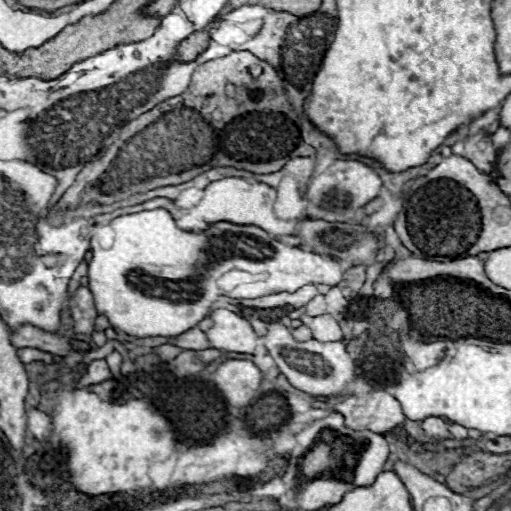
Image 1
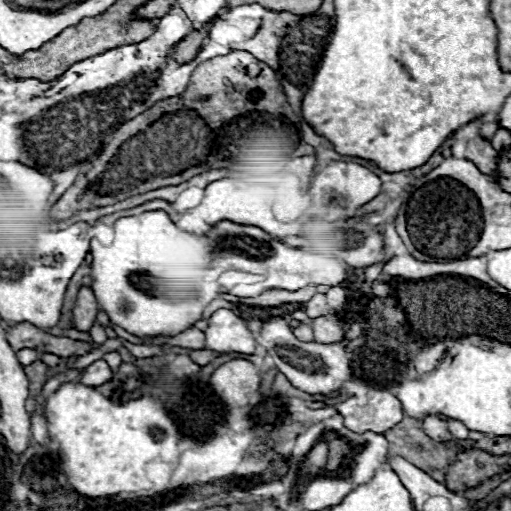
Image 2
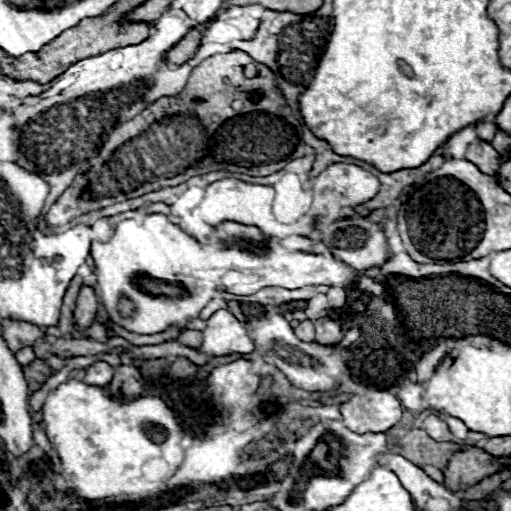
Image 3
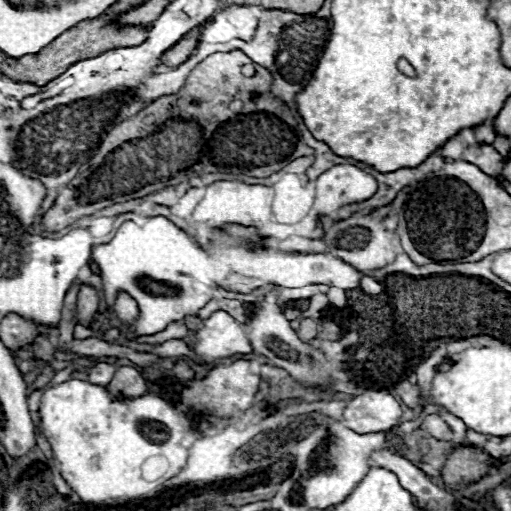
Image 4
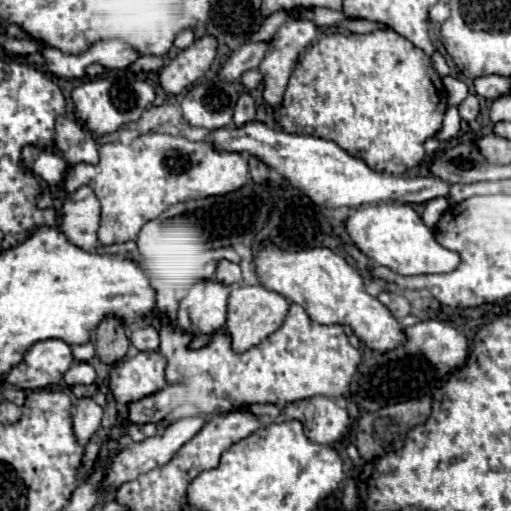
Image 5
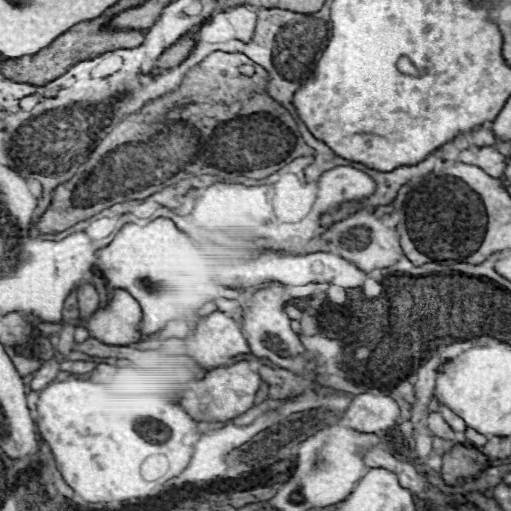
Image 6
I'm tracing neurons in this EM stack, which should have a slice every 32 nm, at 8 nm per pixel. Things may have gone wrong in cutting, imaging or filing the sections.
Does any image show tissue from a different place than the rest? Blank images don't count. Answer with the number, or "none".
5

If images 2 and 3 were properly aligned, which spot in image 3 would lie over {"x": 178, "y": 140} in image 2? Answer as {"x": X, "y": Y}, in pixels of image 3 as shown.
{"x": 178, "y": 140}

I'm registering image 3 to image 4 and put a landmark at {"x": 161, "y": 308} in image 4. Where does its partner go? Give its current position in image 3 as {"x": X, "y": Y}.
{"x": 161, "y": 308}

